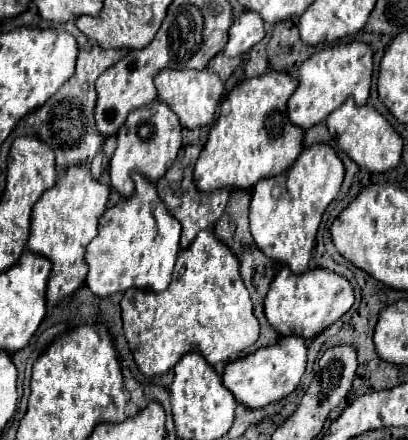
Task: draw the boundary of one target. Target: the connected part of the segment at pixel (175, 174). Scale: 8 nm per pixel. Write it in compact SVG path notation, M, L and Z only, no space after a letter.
M191 144L191 146L183 146L179 150L179 156L175 158L175 164L155 182L157 192L163 200L163 204L167 206L167 210L181 222L183 232L181 232L181 248L187 248L195 236L201 230L209 230L213 228L215 220L219 220L219 216L223 214L223 208L229 200L229 190L215 190L211 194L203 194L197 190L195 182L193 182L193 166L197 160L197 154L201 152L201 144Z

